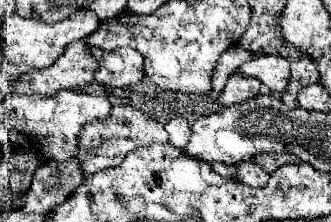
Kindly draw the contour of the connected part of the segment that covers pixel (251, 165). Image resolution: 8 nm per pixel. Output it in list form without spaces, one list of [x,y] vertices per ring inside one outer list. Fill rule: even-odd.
[[[253,159],[241,161],[237,165],[237,171],[239,171],[239,181],[251,187],[265,187],[265,183],[269,181],[269,173],[263,167],[259,167]]]

